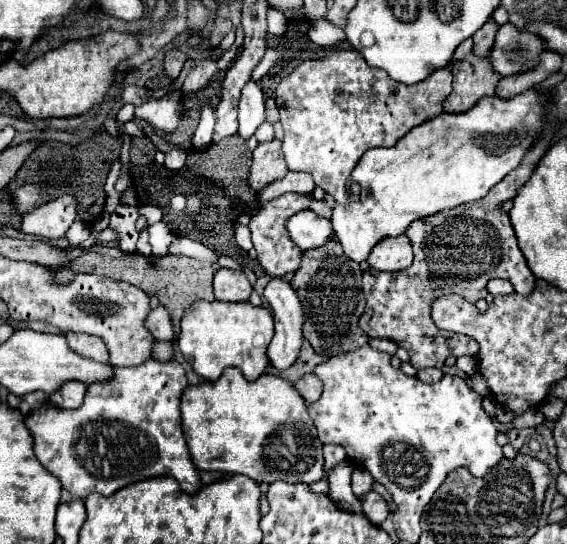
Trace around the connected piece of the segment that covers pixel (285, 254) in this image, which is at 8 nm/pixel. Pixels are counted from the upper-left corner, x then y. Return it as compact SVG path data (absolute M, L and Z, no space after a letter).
M285 193L281 197L277 197L275 201L269 203L261 203L259 209L251 215L251 239L253 239L253 247L257 251L257 259L261 263L261 267L265 269L265 273L269 273L271 277L283 277L287 273L297 271L299 267L299 259L301 259L301 249L295 247L289 241L287 229L285 229L285 217L295 215L297 211L309 207L309 197L307 195L299 195L299 193Z

